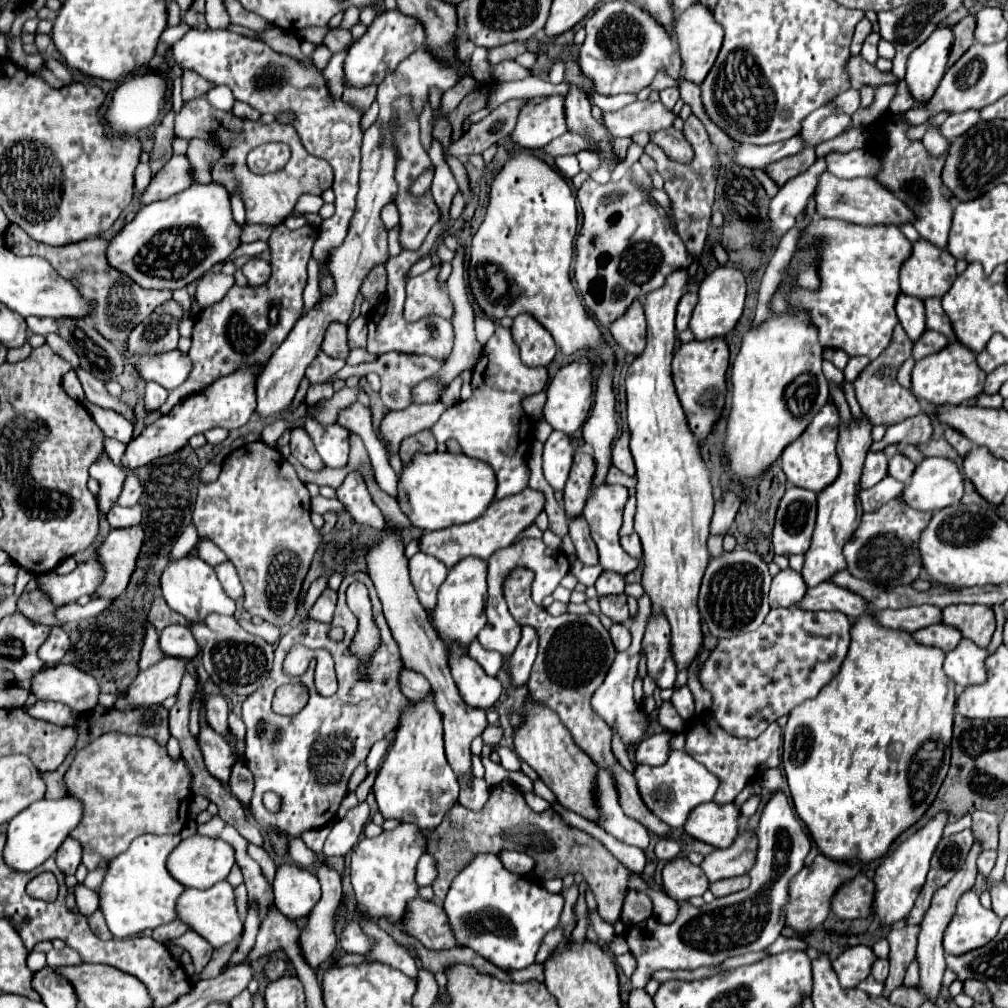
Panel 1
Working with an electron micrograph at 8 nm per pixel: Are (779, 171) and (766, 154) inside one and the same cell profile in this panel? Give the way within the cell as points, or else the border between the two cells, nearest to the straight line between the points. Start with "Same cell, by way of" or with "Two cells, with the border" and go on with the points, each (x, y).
Two cells, with the border (765, 169), (768, 164), (797, 154), (806, 146)

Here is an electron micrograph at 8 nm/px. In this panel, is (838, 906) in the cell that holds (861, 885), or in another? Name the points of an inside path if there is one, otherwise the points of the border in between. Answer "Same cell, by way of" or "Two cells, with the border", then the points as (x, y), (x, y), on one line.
Same cell, by way of (846, 891)

